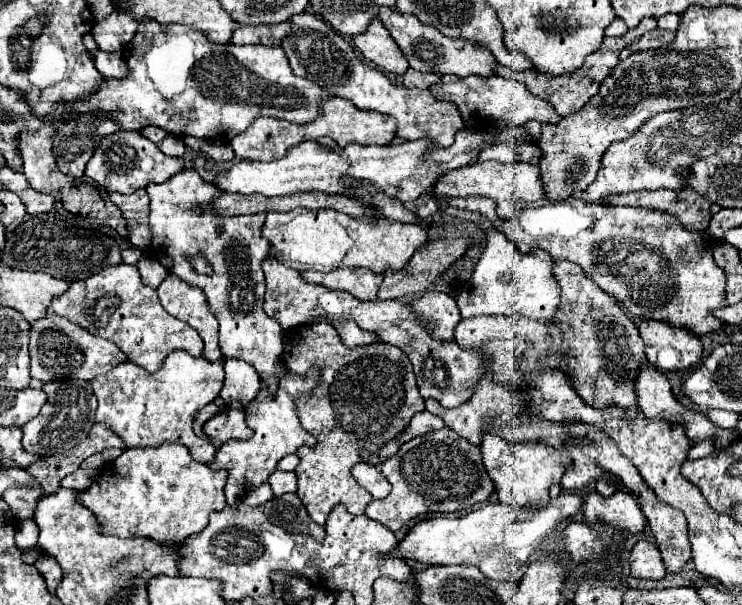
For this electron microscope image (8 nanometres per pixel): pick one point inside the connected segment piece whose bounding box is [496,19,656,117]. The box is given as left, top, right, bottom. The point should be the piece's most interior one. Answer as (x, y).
(568, 93)

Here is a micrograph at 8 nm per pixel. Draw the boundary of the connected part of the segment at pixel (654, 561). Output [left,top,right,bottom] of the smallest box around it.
[630,541,666,579]

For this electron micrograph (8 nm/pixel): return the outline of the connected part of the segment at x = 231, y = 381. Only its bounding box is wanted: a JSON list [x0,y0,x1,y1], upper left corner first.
[220,359,262,409]

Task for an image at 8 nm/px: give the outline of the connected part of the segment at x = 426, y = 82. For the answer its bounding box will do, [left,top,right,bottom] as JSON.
[404,69,440,89]

